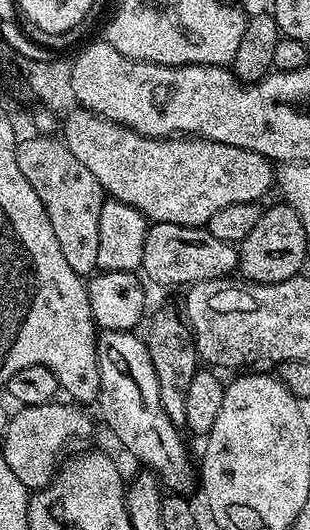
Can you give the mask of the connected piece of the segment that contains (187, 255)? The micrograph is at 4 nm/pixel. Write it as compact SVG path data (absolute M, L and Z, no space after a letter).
M152 223L146 233L146 245L142 245L143 274L149 284L157 283L160 287L183 288L194 283L224 279L231 276L228 274L235 272L237 267L237 248L226 241L218 241L218 237L204 227Z

